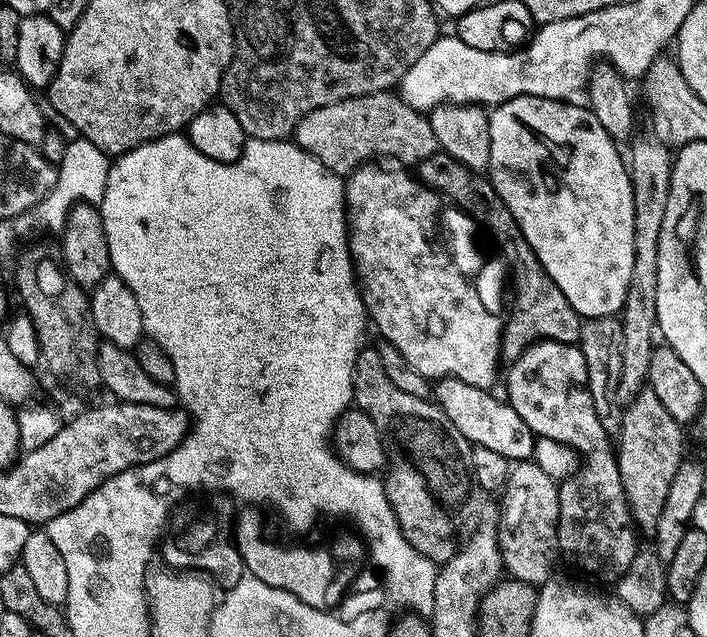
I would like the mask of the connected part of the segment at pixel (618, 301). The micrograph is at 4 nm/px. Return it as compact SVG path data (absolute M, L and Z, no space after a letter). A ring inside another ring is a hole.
M519 96L518 98L510 98L504 104L495 105L491 109L488 125L490 126L490 162L488 163L487 177L492 181L492 185L496 187L496 193L506 202L506 210L510 210L510 214L514 214L514 222L518 222L518 226L522 230L522 234L526 238L526 242L530 242L530 246L534 250L534 254L538 258L538 262L542 262L542 266L546 270L546 274L550 274L550 278L554 278L554 282L558 286L558 290L562 290L562 294L566 294L566 302L570 302L570 306L574 306L574 310L581 316L593 320L599 316L616 316L620 309L624 307L626 302L626 290L630 290L630 273L634 271L634 194L632 193L632 183L628 177L628 169L626 167L625 157L620 156L620 152L615 141L606 134L606 130L602 130L602 122L598 122L598 118L594 118L592 109L583 103L572 104L576 102L567 102L565 100L551 100L550 98L538 98L537 96Z

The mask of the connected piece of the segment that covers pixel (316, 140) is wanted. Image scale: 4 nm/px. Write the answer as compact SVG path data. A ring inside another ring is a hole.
M389 90L387 92L371 92L369 96L359 96L358 98L346 98L342 102L334 102L330 106L322 106L318 110L314 110L310 114L306 114L298 122L296 131L294 133L294 142L302 150L306 150L314 158L318 158L318 162L322 162L322 166L326 166L337 174L351 174L354 169L360 167L362 164L367 164L373 158L380 158L376 156L393 156L396 160L401 160L404 164L412 164L412 166L418 166L426 158L430 158L438 151L436 147L436 139L434 138L434 130L430 130L430 122L427 115L423 112L417 112L416 109L411 108L405 100L402 99L395 91Z

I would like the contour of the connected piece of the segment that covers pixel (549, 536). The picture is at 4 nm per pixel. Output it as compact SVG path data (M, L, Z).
M533 460L517 461L509 469L502 498L505 500L497 521L497 540L505 573L532 587L542 585L551 579L552 563L558 560L559 483L546 475Z

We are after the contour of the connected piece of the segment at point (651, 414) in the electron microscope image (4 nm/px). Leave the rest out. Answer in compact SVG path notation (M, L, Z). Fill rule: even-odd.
M647 386L623 409L623 420L615 449L620 485L624 491L624 503L631 523L641 533L655 533L656 523L662 508L666 505L670 482L677 473L679 464L686 459L684 453L685 429L674 418L670 418L666 406L658 399L658 394Z

